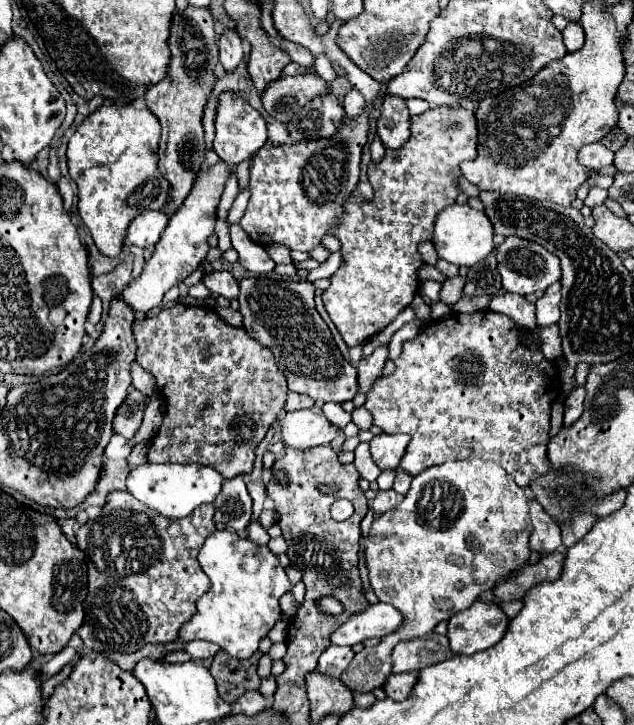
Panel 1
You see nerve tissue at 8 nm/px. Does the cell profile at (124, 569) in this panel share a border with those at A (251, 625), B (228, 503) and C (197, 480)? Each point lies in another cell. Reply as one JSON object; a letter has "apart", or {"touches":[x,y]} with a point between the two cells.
{"A":{"touches":[208,582]},"B":{"touches":[214,512]},"C":{"touches":[159,512]}}

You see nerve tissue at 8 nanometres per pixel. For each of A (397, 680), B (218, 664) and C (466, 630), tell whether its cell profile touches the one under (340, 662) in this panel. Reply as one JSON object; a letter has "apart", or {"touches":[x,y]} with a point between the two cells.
{"A":"apart","B":"apart","C":"apart"}

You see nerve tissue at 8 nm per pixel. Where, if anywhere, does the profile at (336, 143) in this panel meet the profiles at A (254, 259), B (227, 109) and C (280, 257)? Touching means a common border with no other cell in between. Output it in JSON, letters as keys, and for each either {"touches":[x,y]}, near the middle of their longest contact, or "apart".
{"A":{"touches":[250,237]},"B":{"touches":[259,149]},"C":{"touches":[279,244]}}

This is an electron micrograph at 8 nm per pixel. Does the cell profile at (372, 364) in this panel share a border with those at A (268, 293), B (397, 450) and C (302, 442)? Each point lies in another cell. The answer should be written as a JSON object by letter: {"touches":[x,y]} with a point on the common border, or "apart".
{"A":{"touches":[357,379]},"B":"apart","C":"apart"}

